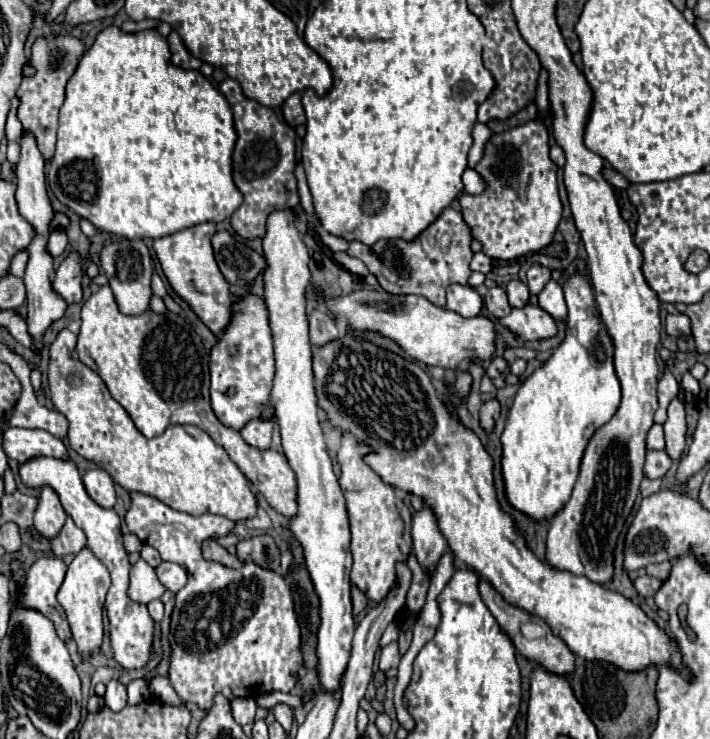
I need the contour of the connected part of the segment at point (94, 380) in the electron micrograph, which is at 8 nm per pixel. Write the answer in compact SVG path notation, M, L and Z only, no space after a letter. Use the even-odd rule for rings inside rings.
M67 328L57 334L55 342L49 348L50 360L47 378L50 398L55 404L57 412L61 412L67 418L67 422L69 422L67 438L69 438L71 448L79 456L91 460L93 464L97 464L99 468L109 472L111 478L119 486L123 486L125 490L149 494L149 496L165 502L173 510L187 512L191 516L201 516L207 510L211 514L225 516L233 522L241 522L241 520L255 516L257 500L255 500L255 494L249 488L249 480L243 476L243 472L237 468L237 464L227 456L227 452L219 444L215 444L197 426L179 426L179 424L169 426L163 434L147 440L135 428L127 410L111 398L111 394L105 386L105 382L101 380L101 376L77 358L75 344L77 344L77 336L73 332L69 332Z

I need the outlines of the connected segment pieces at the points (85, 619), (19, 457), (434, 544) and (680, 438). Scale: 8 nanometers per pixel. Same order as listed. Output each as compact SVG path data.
M81 548L71 560L71 564L67 566L65 580L57 594L57 602L63 606L73 638L79 646L79 652L85 658L97 654L103 640L103 604L105 604L105 594L109 590L109 584L111 584L111 578L103 562L89 548Z
M7 428L3 432L5 454L15 462L27 462L39 456L51 456L69 460L63 440L51 436L43 430L25 430L25 428Z
M429 504L413 514L413 552L423 566L423 570L433 572L439 556L447 552L447 540L439 530L437 516Z
M673 400L669 404L669 418L663 424L665 426L665 440L667 440L667 452L671 452L673 460L679 460L683 448L685 448L685 434L687 434L687 424L685 424L685 408L681 400Z

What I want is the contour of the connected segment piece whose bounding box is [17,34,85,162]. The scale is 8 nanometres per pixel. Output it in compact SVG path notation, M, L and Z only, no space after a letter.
M71 34L41 36L31 46L31 56L29 56L27 64L35 68L35 74L23 78L23 82L17 90L17 98L19 98L17 118L23 124L23 132L31 134L37 140L37 148L43 154L45 162L49 162L55 152L57 116L59 116L59 108L65 100L65 86L67 86L69 78L73 76L73 72L77 70L77 64L83 54L85 54L83 40L79 40Z

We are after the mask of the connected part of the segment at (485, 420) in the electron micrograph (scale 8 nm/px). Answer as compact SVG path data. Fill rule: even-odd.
M493 398L493 400L487 400L481 410L479 410L479 424L481 428L491 434L495 430L495 422L499 418L499 402Z

